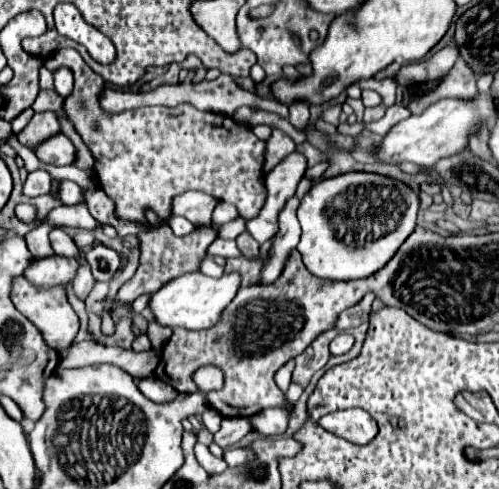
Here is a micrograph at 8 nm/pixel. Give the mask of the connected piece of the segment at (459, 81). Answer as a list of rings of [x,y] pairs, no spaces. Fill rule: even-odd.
[[[461,59],[453,65],[453,69],[441,79],[439,87],[435,87],[435,91],[423,95],[421,99],[417,101],[411,101],[409,103],[409,109],[413,111],[413,115],[419,115],[423,113],[429,105],[441,101],[441,99],[465,99],[465,101],[471,101],[479,95],[477,87],[475,87],[475,81],[477,81],[477,75],[461,63]]]

